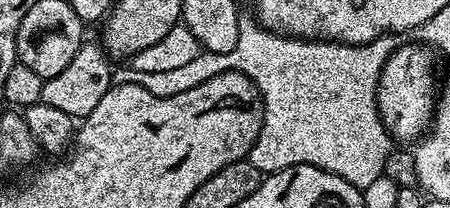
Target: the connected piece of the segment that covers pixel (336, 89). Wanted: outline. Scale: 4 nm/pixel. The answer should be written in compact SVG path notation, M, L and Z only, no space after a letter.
M244 16L240 20L240 35L234 52L215 54L204 50L190 64L180 65L166 72L142 72L125 68L120 71L117 69L114 78L117 83L129 82L165 98L178 92L186 92L190 88L198 88L198 84L210 80L215 74L237 70L256 85L260 99L264 102L260 135L247 156L247 161L254 168L258 168L261 175L267 176L291 166L317 166L363 192L383 175L386 158L394 149L393 139L380 119L380 109L376 106L376 85L386 60L396 51L397 45L397 39L392 36L375 38L361 46L351 46L345 42L290 38L286 34L268 30L255 17Z

